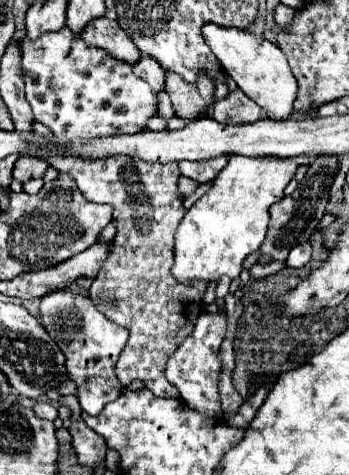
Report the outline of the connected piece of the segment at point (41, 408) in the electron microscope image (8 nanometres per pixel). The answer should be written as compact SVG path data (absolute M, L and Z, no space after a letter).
M39 400L35 406L33 406L33 410L35 410L35 416L39 416L39 418L43 418L43 420L55 420L59 414L57 414L57 408L53 406L53 404L49 404L47 400Z

